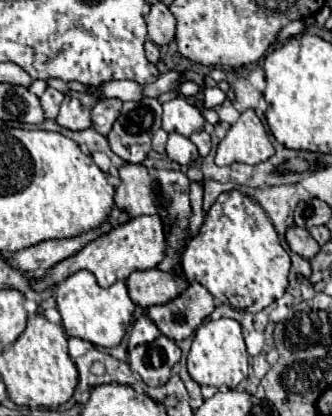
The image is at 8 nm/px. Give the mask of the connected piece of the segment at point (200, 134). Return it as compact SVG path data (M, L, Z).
M196 131L196 135L190 135L190 141L198 147L198 153L202 155L202 157L206 157L208 153L210 153L210 135L208 135L208 131Z

